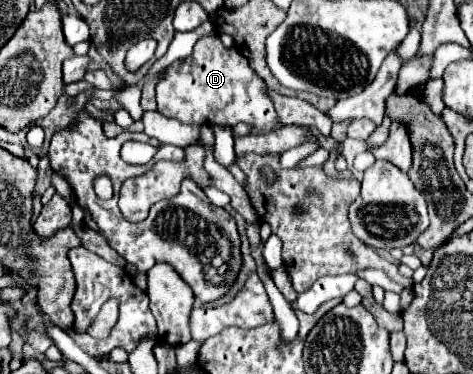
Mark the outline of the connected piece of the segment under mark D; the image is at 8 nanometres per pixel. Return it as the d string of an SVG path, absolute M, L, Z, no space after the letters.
M216 35L200 39L190 57L166 67L162 79L156 83L156 101L162 115L178 119L184 125L234 127L246 123L252 135L282 127L266 83L252 71L248 59L236 47L226 49Z

